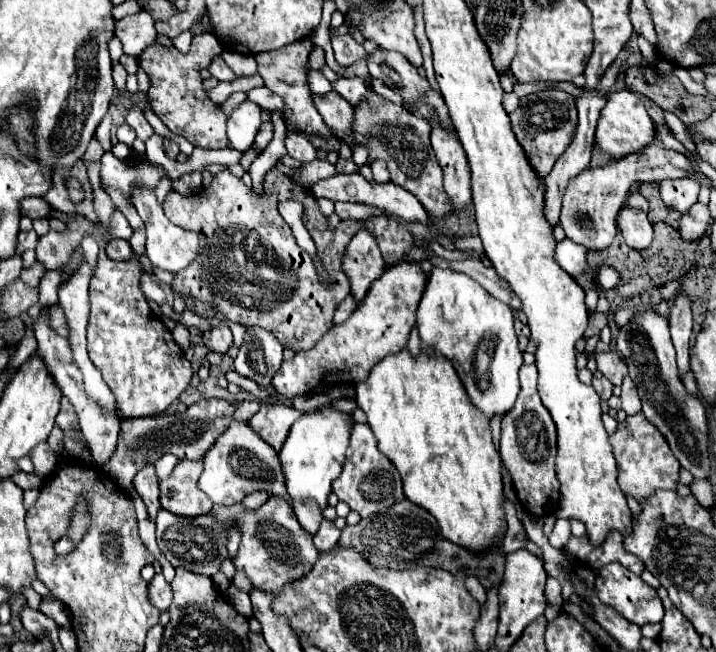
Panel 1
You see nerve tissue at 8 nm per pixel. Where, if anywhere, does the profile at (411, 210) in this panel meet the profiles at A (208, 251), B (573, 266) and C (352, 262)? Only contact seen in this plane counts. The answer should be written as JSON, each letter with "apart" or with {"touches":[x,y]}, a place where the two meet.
{"A":{"touches":[312,193]},"B":"apart","C":"apart"}

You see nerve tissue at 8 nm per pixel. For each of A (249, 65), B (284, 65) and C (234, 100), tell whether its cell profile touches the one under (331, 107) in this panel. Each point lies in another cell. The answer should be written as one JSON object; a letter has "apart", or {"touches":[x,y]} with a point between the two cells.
{"A":"apart","B":{"touches":[323,119]},"C":"apart"}

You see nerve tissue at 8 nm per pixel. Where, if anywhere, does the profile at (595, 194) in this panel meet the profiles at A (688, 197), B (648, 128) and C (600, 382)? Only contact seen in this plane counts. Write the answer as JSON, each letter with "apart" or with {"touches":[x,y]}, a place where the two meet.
{"A":{"touches":[676,178]},"B":{"touches":[638,150]},"C":"apart"}

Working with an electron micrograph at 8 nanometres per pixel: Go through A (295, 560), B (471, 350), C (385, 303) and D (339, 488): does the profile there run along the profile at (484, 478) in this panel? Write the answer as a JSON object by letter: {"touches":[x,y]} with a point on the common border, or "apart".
{"A":"apart","B":{"touches":[460,381]},"C":{"touches":[378,362]},"D":{"touches":[388,459]}}

